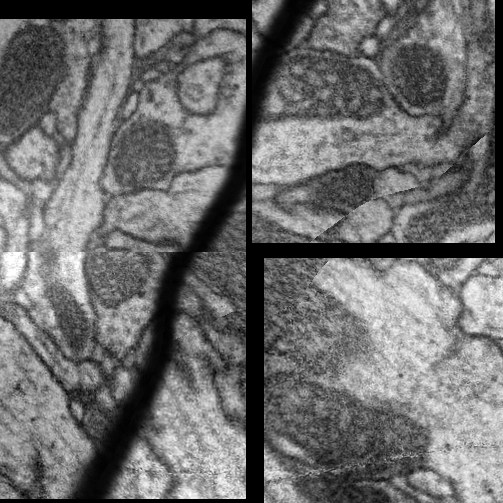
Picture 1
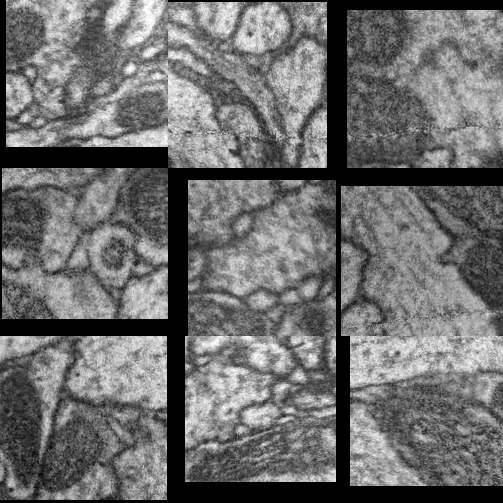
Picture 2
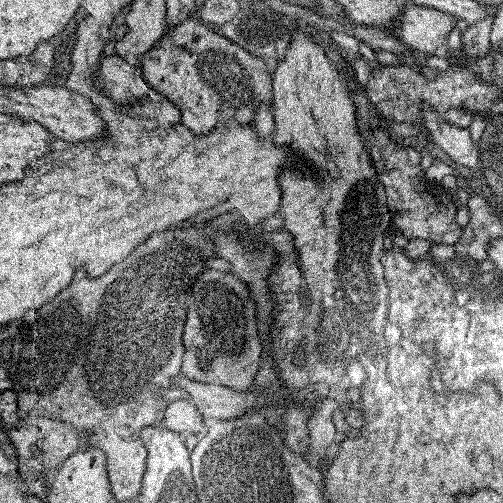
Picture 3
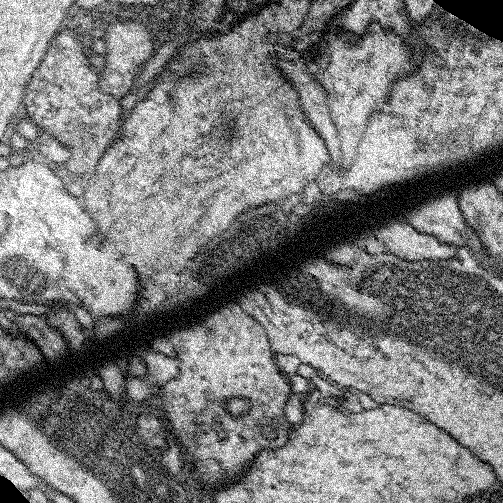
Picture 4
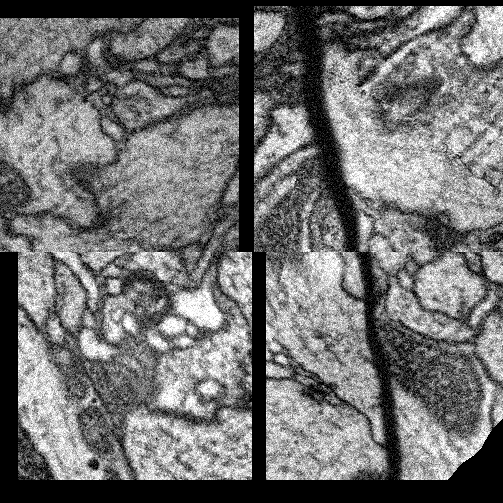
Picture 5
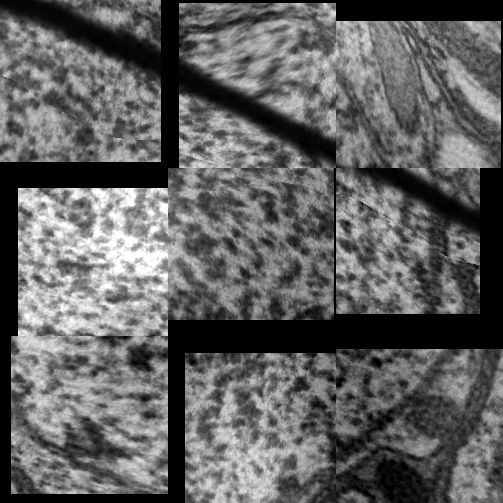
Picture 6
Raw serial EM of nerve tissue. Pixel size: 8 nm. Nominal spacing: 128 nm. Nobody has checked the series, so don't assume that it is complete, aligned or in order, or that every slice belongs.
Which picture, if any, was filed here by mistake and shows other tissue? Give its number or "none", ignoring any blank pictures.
6

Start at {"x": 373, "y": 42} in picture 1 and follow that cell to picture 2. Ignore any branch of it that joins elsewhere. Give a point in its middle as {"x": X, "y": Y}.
{"x": 263, "y": 301}

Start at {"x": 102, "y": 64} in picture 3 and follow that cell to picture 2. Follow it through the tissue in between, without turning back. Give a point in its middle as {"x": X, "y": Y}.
{"x": 262, "y": 27}

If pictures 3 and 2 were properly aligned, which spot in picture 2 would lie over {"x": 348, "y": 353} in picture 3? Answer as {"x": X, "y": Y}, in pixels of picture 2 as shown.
{"x": 226, "y": 320}

